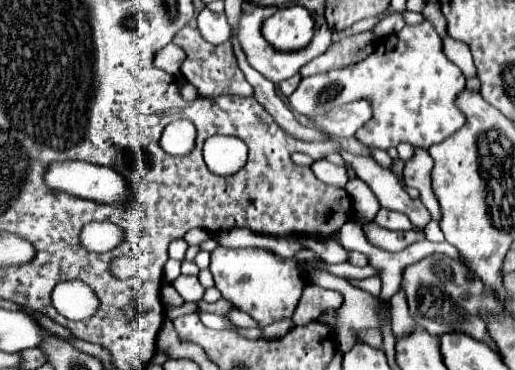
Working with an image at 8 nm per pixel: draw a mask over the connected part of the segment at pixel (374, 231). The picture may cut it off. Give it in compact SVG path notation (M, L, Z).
M365 223L363 229L365 229L365 235L373 241L373 245L377 245L385 251L401 251L409 243L415 243L425 237L421 231L419 233L415 233L415 231L389 231L389 229L377 227L375 223Z

